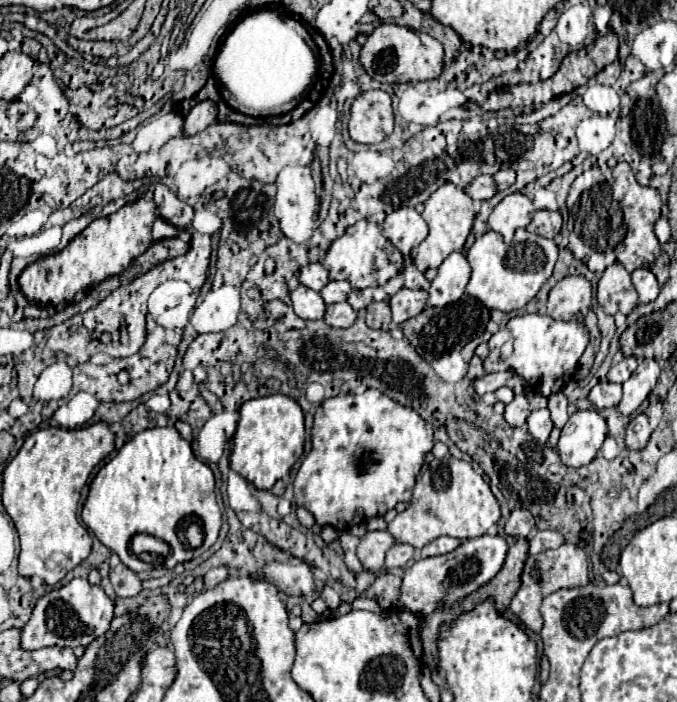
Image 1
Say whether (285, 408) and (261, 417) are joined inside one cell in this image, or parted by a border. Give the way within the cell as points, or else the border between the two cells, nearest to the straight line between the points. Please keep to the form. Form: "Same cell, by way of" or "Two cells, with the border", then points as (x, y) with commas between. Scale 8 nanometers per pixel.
Same cell, by way of (280, 403), (274, 407)

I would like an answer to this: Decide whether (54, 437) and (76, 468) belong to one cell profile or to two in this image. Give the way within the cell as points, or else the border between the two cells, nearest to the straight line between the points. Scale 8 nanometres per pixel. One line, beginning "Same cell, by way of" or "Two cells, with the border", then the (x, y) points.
Same cell, by way of (67, 441)

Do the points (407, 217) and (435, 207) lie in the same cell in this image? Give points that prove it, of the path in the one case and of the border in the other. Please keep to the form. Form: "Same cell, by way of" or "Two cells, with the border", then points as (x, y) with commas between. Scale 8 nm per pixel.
Two cells, with the border (412, 256), (415, 249), (420, 246), (429, 234), (428, 225), (420, 210)

